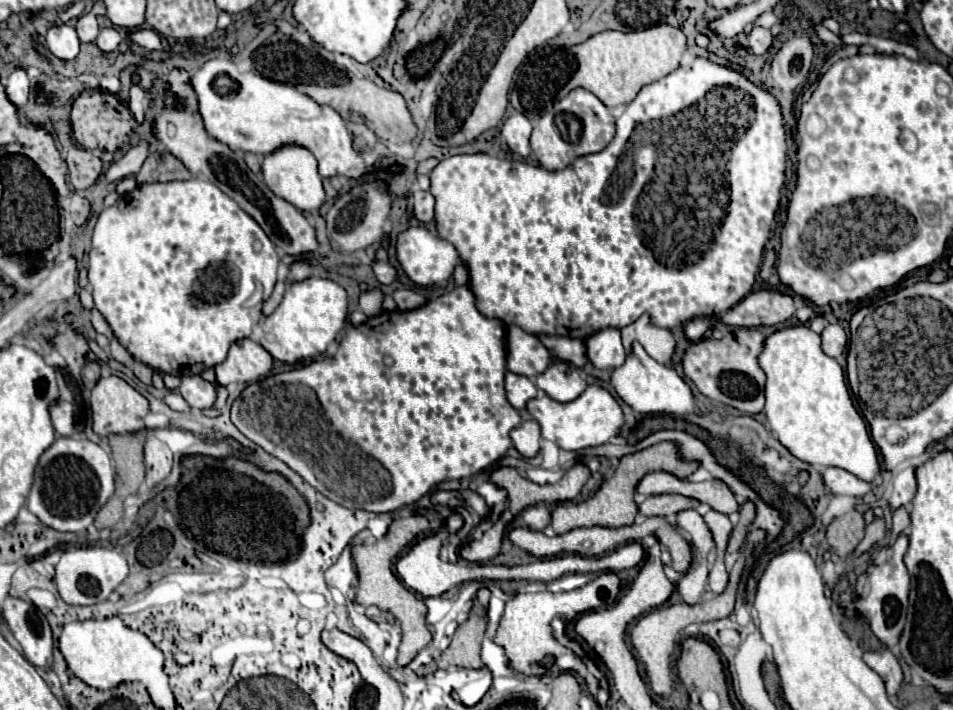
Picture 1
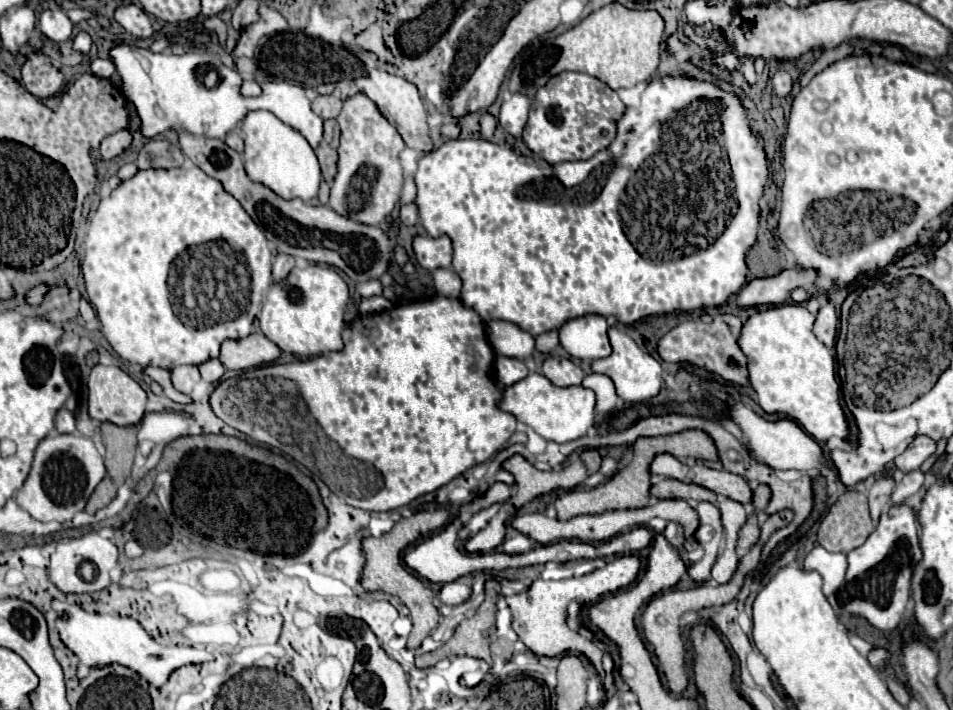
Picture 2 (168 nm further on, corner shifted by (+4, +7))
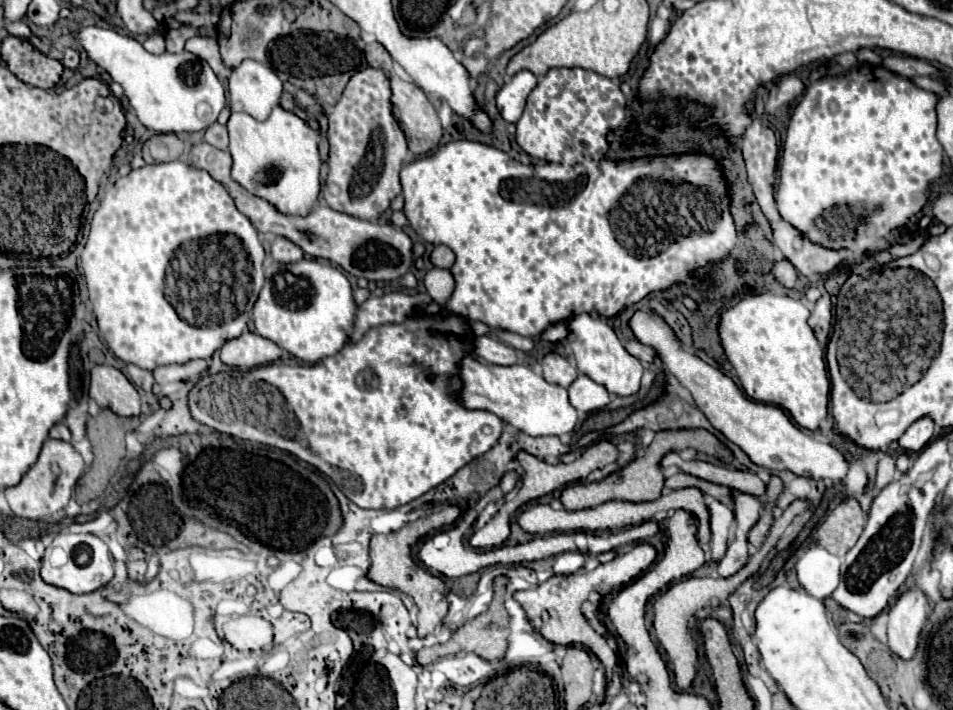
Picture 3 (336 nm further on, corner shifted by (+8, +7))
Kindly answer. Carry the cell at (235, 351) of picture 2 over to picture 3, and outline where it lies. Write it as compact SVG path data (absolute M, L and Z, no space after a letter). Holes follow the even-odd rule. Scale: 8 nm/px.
M244 331L238 339L230 339L220 349L220 359L230 367L258 367L278 361L282 349L270 339Z

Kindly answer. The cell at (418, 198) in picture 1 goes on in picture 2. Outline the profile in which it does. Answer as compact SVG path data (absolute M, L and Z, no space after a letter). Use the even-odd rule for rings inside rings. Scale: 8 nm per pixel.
M408 203L408 205L400 207L400 221L404 225L414 225L418 221L418 211L416 211L414 203Z

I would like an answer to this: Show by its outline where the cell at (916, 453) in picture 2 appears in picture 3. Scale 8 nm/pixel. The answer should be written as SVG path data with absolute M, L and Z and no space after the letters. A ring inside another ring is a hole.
M918 419L918 423L912 423L906 429L898 445L906 453L920 453L932 441L932 435L934 435L934 423L930 419Z

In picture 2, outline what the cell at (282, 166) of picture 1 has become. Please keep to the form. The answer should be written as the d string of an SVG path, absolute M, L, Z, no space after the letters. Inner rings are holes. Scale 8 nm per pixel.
M250 111L240 129L244 133L244 169L252 181L270 187L278 197L288 201L294 197L302 201L316 199L322 173L318 157L304 135L282 123L270 111Z

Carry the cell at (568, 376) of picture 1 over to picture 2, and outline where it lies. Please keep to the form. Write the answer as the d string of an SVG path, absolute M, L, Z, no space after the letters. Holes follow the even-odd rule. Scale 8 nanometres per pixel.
M550 357L542 365L542 373L558 387L570 387L570 385L580 385L584 379L584 371L574 365L566 357Z

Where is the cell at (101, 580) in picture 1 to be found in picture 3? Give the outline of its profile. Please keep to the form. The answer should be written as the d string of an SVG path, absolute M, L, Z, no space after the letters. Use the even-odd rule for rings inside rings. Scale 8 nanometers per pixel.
M56 535L54 541L46 547L42 557L42 579L50 585L62 587L70 593L92 593L110 583L114 577L112 555L108 545L96 535Z

